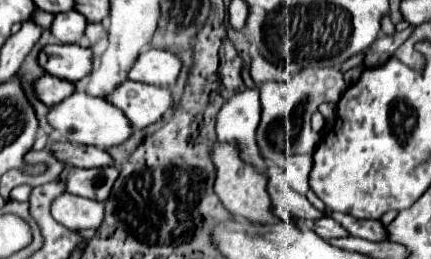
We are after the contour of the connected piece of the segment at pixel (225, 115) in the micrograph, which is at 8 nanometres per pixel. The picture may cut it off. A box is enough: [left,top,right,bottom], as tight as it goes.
[215,89,263,171]

